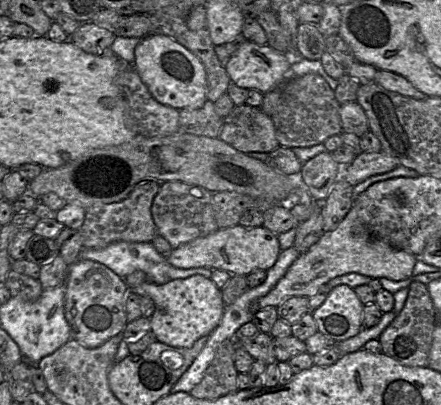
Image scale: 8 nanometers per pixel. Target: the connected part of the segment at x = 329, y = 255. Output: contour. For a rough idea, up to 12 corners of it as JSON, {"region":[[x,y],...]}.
{"region":[[352,207],[300,254],[255,313],[349,273],[412,276],[415,255],[371,236]]}

